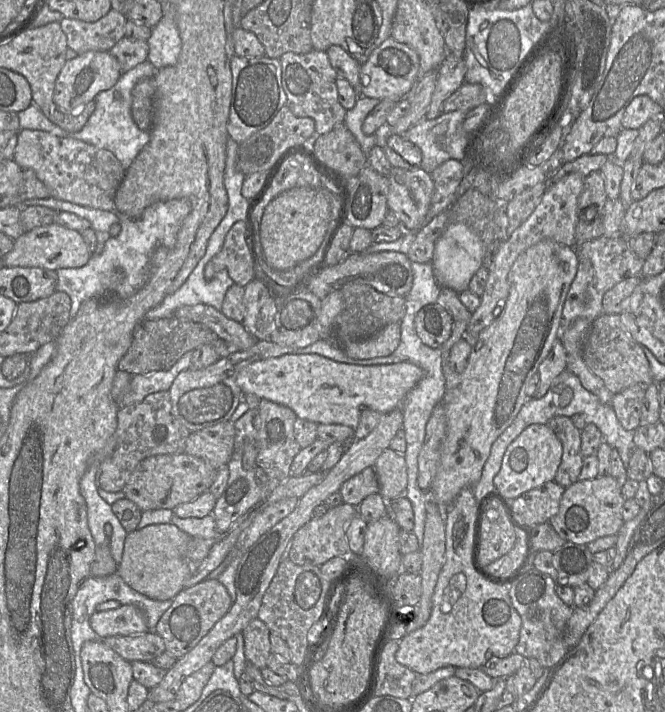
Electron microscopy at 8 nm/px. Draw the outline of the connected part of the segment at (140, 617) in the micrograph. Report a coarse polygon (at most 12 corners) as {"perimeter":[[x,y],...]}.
{"perimeter":[[134,605],[96,611],[89,622],[101,639],[149,631]]}

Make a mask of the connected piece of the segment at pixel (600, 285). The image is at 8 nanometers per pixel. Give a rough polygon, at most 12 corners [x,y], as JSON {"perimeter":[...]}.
{"perimeter":[[627,238],[575,246],[578,270],[564,302],[560,339],[578,318],[595,320],[604,294],[641,274]]}

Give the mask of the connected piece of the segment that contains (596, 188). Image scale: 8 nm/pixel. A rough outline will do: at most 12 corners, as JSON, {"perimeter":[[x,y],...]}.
{"perimeter":[[600,171],[584,178],[578,198],[580,222],[603,216],[608,200]]}

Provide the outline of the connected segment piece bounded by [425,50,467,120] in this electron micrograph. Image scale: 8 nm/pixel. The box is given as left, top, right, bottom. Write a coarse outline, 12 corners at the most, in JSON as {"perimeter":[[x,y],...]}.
{"perimeter":[[447,50],[425,115],[444,113],[444,101],[464,83],[464,58]]}

